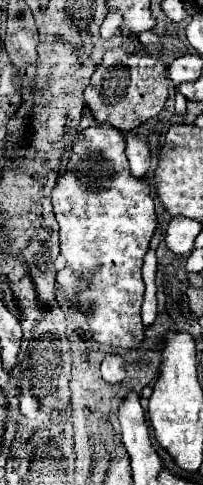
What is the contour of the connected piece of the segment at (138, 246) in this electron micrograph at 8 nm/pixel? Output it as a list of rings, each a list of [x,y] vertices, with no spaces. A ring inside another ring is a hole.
[[[114,126],[82,130],[52,190],[52,206],[60,224],[60,254],[66,266],[74,272],[96,270],[94,284],[86,290],[86,300],[94,300],[94,312],[88,318],[94,340],[118,348],[140,348],[146,330],[140,316],[142,262],[156,230],[156,210],[150,184],[130,174],[124,144],[124,134]]]

